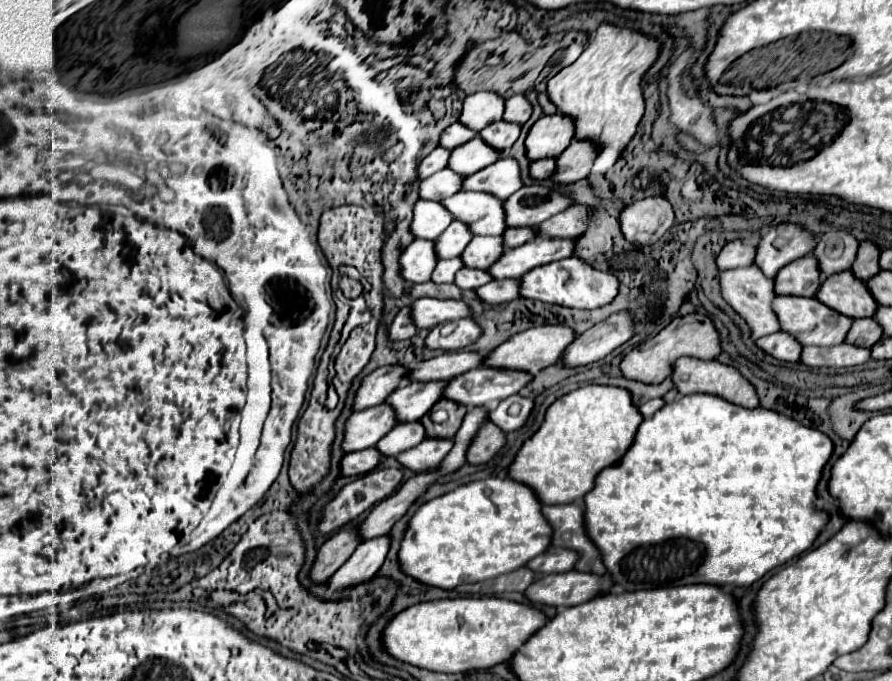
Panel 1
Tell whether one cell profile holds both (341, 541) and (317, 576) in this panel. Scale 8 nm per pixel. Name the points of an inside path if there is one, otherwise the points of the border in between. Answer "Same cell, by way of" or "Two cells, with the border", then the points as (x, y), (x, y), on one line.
Same cell, by way of (324, 558)

